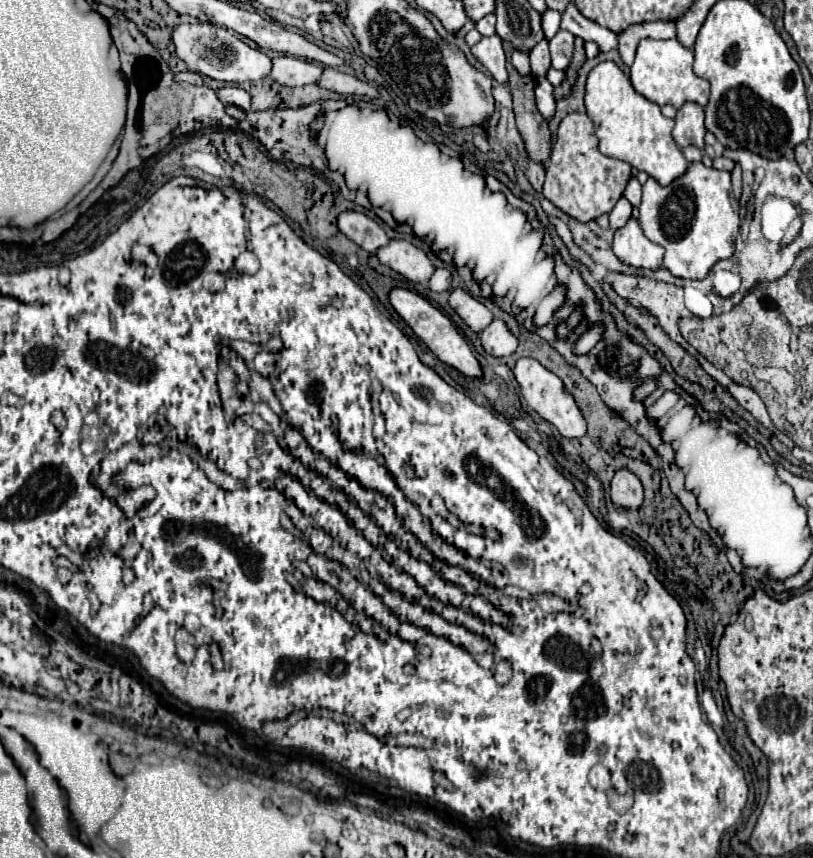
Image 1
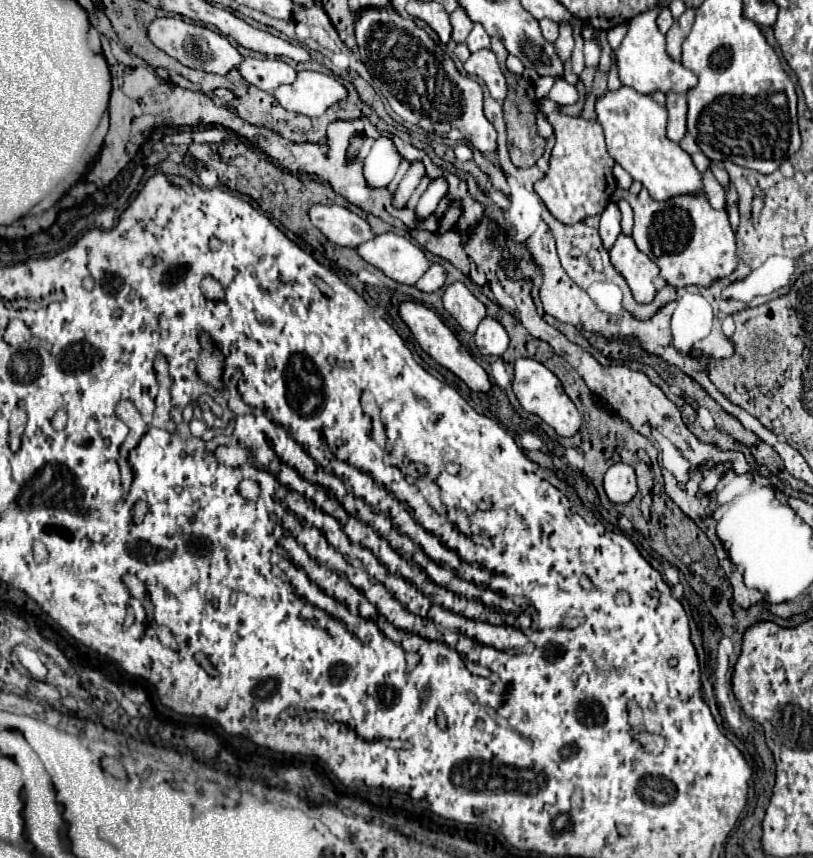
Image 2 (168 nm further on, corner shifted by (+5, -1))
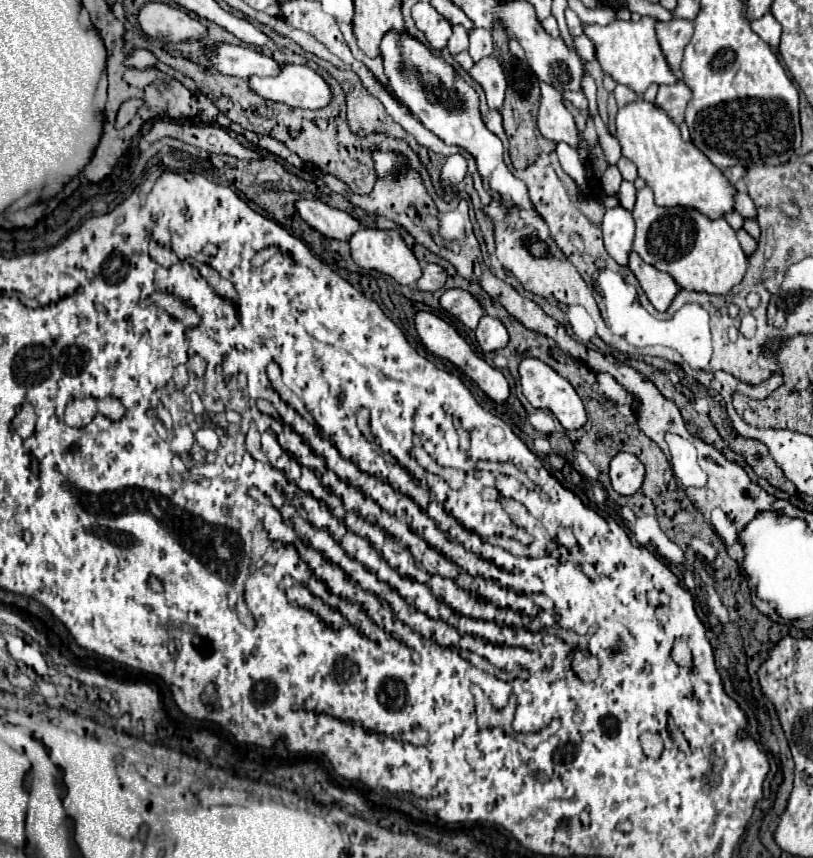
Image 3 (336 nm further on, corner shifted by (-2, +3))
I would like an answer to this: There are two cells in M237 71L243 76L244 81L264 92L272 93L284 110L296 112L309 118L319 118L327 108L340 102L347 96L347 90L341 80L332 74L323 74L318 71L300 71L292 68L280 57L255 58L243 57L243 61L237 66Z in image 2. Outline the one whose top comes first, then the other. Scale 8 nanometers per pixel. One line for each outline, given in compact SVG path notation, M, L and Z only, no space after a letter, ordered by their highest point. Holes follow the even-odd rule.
M243 57L237 71L244 81L264 92L272 93L276 87L293 82L297 71L280 57Z
M297 71L293 82L272 91L272 97L284 110L309 118L319 118L327 108L346 96L347 90L339 78L318 71Z

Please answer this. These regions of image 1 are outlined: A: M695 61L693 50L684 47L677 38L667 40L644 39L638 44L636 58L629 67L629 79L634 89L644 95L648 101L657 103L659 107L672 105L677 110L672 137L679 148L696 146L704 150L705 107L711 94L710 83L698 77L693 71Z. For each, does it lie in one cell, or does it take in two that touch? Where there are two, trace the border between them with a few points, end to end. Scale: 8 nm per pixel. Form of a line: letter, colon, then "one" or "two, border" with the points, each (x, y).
A: two, border (704, 108), (696, 102), (688, 101), (676, 109)

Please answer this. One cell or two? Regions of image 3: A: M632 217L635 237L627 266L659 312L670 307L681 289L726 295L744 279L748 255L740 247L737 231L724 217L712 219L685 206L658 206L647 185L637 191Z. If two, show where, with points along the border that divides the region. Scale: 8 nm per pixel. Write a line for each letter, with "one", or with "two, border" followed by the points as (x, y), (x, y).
A: two, border (632, 251), (644, 261), (665, 271), (681, 288)

